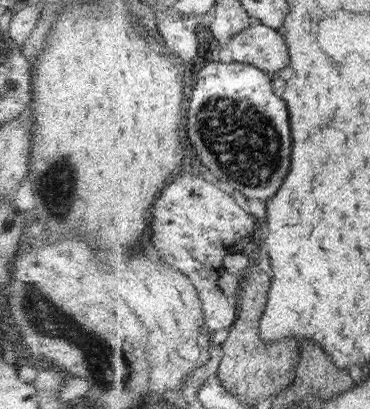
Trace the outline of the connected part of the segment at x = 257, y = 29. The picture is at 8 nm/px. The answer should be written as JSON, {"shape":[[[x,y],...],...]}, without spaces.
{"shape":[[[259,21],[226,42],[235,61],[276,72],[292,64],[292,52],[283,30]]]}

